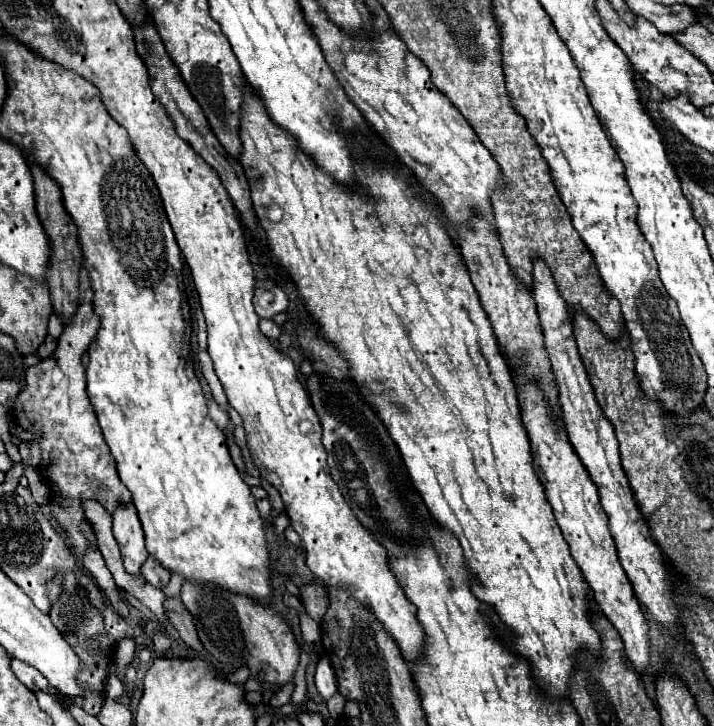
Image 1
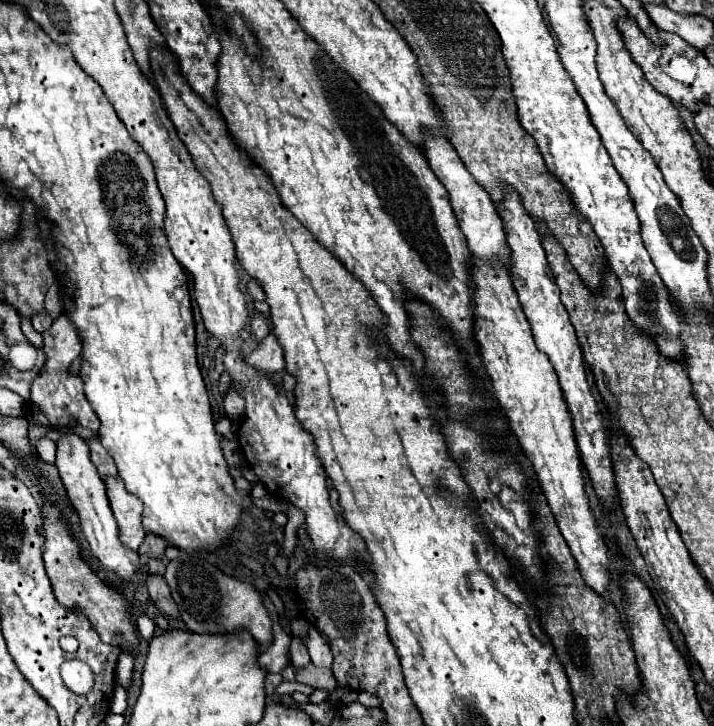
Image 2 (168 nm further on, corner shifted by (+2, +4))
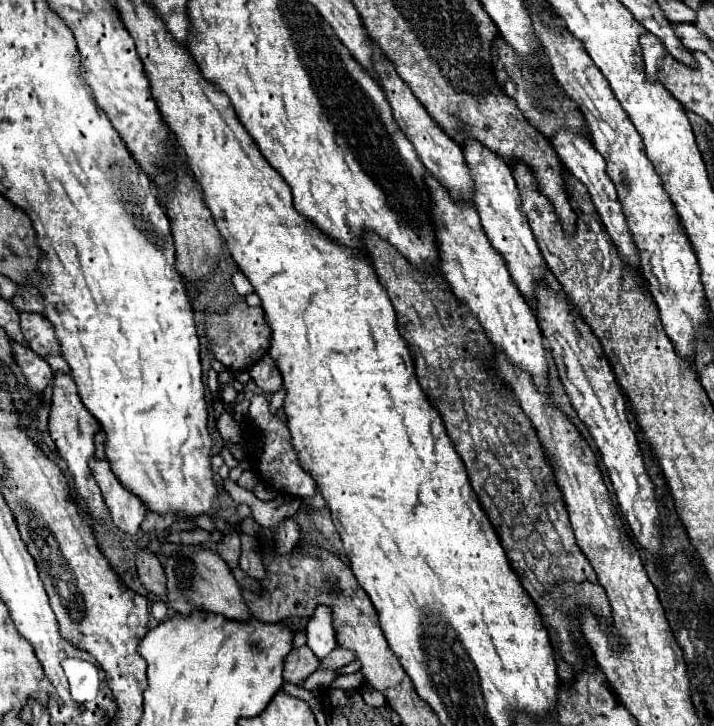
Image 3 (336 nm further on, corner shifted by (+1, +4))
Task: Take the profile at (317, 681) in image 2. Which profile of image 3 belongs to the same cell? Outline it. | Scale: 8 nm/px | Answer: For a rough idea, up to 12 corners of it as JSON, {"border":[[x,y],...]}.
{"border":[[336,647],[318,669],[336,669],[354,661],[354,653]]}

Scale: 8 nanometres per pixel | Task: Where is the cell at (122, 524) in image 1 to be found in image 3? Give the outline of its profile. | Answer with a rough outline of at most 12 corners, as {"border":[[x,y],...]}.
{"border":[[106,459],[90,471],[114,525],[136,535],[146,517],[142,501],[120,485]]}

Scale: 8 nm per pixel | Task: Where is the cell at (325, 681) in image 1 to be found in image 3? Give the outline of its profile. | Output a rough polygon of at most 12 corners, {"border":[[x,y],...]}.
{"border":[[320,605],[306,625],[318,659],[336,647],[330,609]]}

